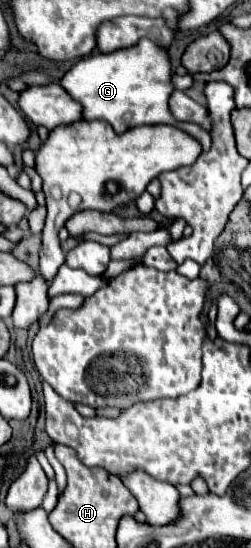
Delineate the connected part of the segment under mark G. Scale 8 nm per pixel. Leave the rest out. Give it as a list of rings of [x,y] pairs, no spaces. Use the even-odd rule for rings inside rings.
[[[142,38],[132,48],[116,50],[112,54],[94,52],[88,58],[82,58],[66,72],[62,86],[74,100],[84,106],[86,120],[106,120],[118,134],[134,128],[136,124],[171,124],[200,141],[203,151],[210,150],[212,138],[208,132],[194,123],[178,122],[170,114],[168,100],[174,92],[170,54],[166,48],[148,38]]]

